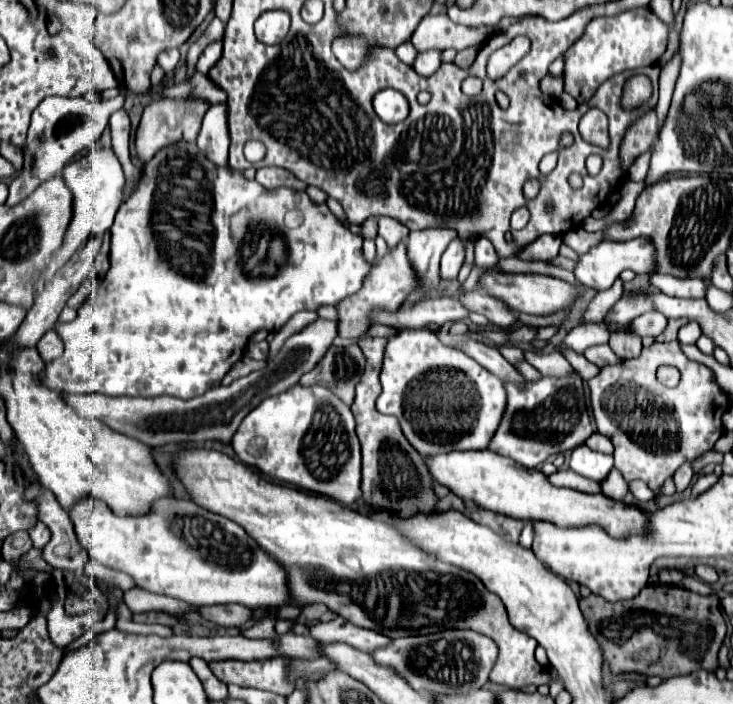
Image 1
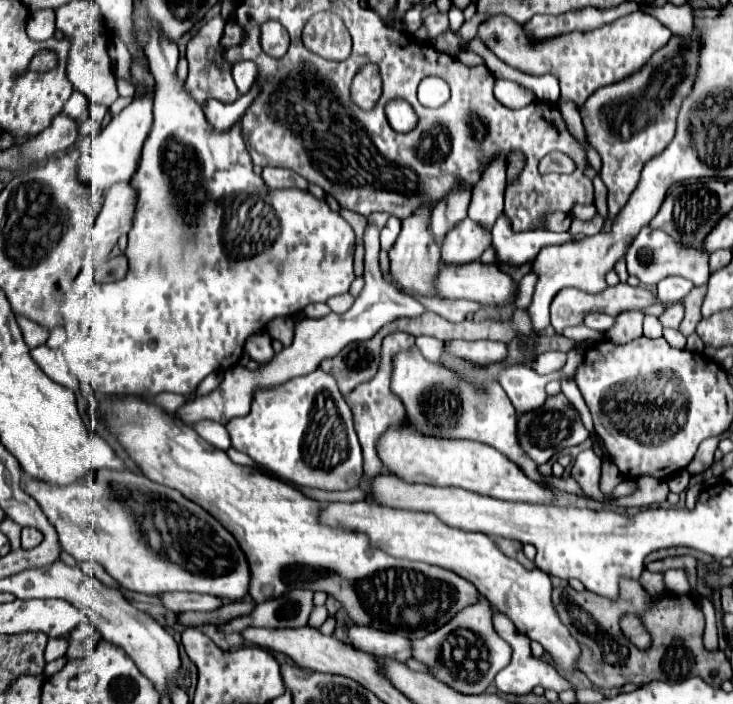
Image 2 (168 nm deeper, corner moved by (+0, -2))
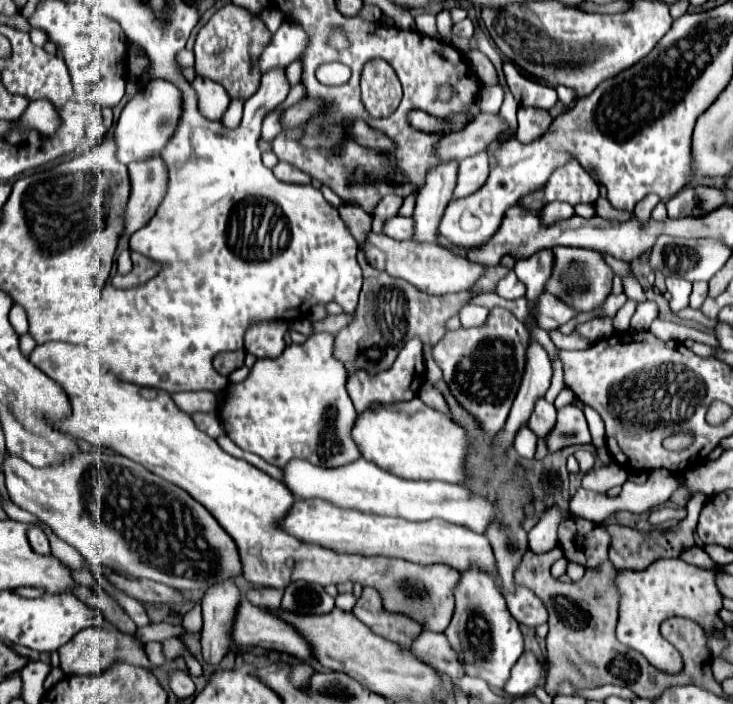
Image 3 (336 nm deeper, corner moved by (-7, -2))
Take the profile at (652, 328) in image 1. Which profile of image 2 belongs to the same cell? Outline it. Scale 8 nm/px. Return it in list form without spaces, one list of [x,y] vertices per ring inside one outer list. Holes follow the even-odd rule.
[[[677,302],[677,306],[671,306],[659,320],[661,320],[661,324],[667,326],[667,328],[679,328],[679,324],[681,324],[681,320],[683,320],[683,312],[685,312],[683,304]]]

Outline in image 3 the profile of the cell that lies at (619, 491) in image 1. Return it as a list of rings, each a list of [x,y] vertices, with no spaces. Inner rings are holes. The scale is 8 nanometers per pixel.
[[[610,462],[600,468],[592,468],[584,474],[582,486],[594,492],[608,492],[612,486],[622,486],[628,480],[626,468],[622,468],[616,462]]]

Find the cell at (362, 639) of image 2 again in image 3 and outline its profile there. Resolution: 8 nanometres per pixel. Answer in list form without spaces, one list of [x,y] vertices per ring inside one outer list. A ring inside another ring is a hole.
[[[424,630],[412,642],[412,654],[418,660],[426,662],[428,666],[434,666],[438,670],[438,674],[448,674],[452,678],[464,676],[464,670],[456,658],[456,652],[450,648],[444,634]]]

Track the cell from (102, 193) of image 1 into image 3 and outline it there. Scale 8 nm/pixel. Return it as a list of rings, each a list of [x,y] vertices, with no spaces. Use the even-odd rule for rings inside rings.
[[[152,79],[142,92],[132,98],[120,118],[118,124],[114,126],[114,142],[116,142],[116,158],[122,164],[130,162],[142,162],[144,158],[154,158],[160,154],[160,150],[166,146],[168,138],[172,136],[180,112],[182,112],[182,102],[180,102],[180,90],[164,79]]]

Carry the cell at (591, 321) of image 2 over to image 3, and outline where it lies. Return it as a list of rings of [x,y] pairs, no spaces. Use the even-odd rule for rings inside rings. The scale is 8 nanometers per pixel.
[[[594,318],[594,320],[590,320],[590,322],[580,324],[576,330],[578,330],[582,336],[586,336],[586,338],[590,338],[590,340],[594,340],[594,342],[598,342],[600,338],[608,338],[608,336],[614,334],[612,318],[600,318],[600,320]]]

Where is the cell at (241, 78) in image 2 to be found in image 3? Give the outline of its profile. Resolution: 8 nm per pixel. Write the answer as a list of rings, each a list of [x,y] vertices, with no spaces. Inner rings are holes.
[[[294,22],[282,24],[258,58],[260,72],[272,70],[272,66],[288,66],[290,62],[296,60],[296,56],[300,56],[304,44],[306,34],[302,32],[300,26],[296,26]]]

